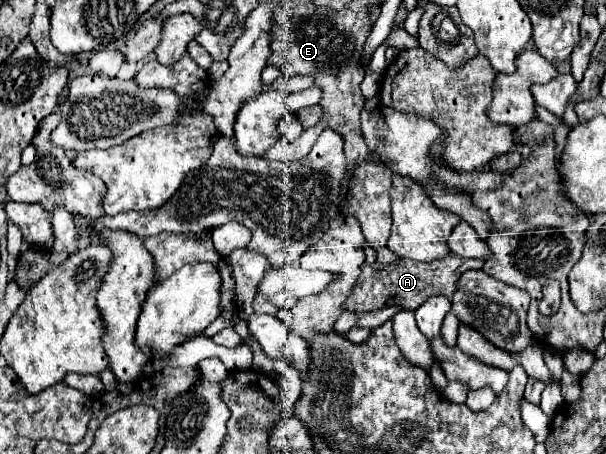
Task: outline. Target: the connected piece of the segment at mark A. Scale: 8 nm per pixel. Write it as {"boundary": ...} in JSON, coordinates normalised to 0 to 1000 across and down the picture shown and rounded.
{"boundary":[[[741,559],[741,568],[708,581],[682,577],[682,573],[655,573],[649,586],[629,586],[625,604],[622,604],[625,581],[599,581],[586,643],[583,652],[576,652],[569,678],[579,687],[616,687],[635,674],[665,674],[668,683],[688,683],[688,674],[695,674],[718,643],[731,652],[744,652],[761,599],[771,590],[794,590],[794,586],[797,581],[790,573],[764,573],[751,559]]]}

